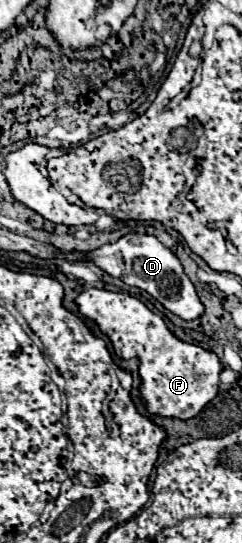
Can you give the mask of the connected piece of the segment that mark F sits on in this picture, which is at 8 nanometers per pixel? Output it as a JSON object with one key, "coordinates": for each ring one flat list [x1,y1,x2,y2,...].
{"coordinates":[[87,288,75,298,75,304,87,320,95,322,97,328,109,336,119,358,139,360,139,396,149,414,189,420,217,396,219,374,223,370,217,354,175,338,167,330,163,318,153,314,137,298,129,296,127,292]]}

